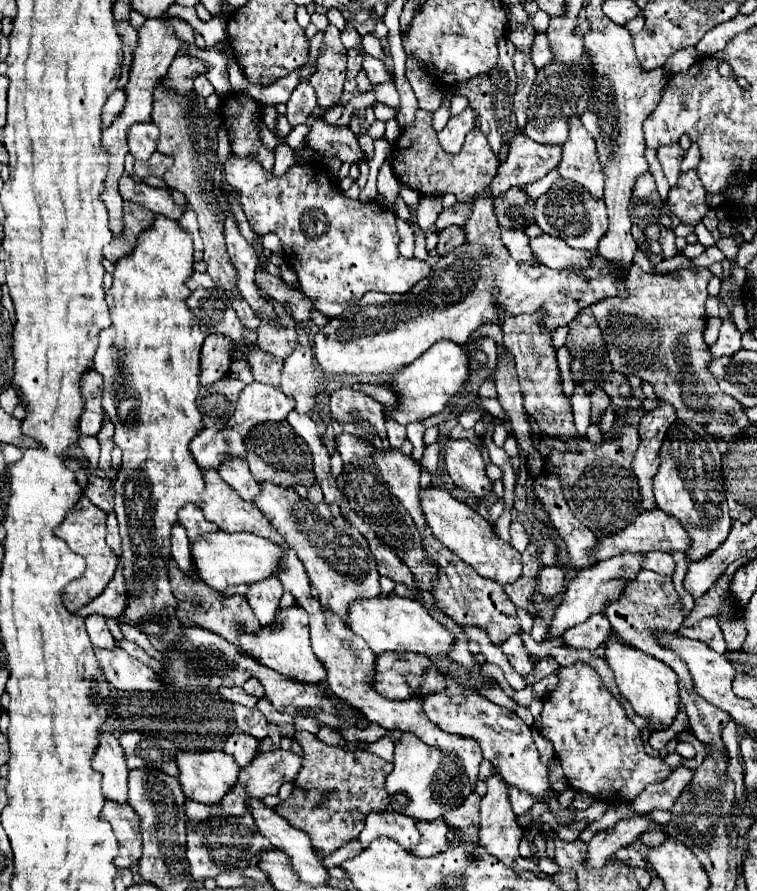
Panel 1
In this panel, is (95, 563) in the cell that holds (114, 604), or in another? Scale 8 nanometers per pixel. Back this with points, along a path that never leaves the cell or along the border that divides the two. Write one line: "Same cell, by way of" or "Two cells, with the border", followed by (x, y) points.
Two cells, with the border (76, 613), (80, 608), (83, 608), (88, 602), (95, 600), (104, 592), (110, 580), (115, 576), (117, 569), (120, 568)

